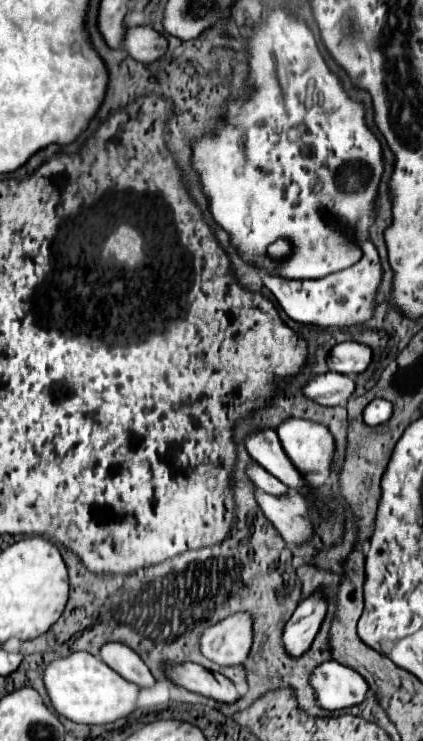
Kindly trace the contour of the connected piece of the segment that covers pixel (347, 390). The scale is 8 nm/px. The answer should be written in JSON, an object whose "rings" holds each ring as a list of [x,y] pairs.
{"rings":[[[326,372],[312,378],[304,386],[304,394],[322,406],[340,406],[350,400],[354,388],[356,382],[350,376],[338,372]]]}

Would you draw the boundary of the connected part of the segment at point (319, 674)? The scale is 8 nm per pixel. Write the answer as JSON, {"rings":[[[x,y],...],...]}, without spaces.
{"rings":[[[334,660],[320,664],[310,678],[316,700],[326,710],[342,710],[364,702],[370,686],[352,668]]]}

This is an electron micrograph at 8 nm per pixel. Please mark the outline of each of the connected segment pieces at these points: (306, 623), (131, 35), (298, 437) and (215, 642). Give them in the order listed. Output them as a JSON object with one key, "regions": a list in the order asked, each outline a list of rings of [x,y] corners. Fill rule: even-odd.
{"regions":[[[[316,588],[304,598],[284,628],[284,646],[290,656],[302,656],[314,642],[328,614],[328,598]]],[[[136,26],[136,28],[128,28],[122,48],[134,60],[150,64],[166,54],[168,40],[166,40],[166,36],[162,38],[162,34],[150,26]]],[[[300,418],[286,420],[284,424],[278,426],[276,432],[278,432],[278,438],[284,446],[284,452],[290,456],[290,460],[302,472],[302,476],[306,476],[310,486],[316,486],[316,488],[322,486],[330,476],[330,468],[332,468],[334,454],[336,454],[336,442],[334,442],[332,432],[318,422],[300,420]]],[[[236,612],[226,620],[210,626],[200,640],[202,654],[220,664],[234,666],[242,664],[248,658],[248,652],[254,642],[254,614]]]]}

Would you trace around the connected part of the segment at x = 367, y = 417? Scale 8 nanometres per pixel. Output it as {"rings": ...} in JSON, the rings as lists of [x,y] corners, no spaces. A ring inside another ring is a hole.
{"rings":[[[376,398],[372,400],[364,410],[364,422],[366,424],[382,424],[392,416],[392,404],[388,400]]]}

